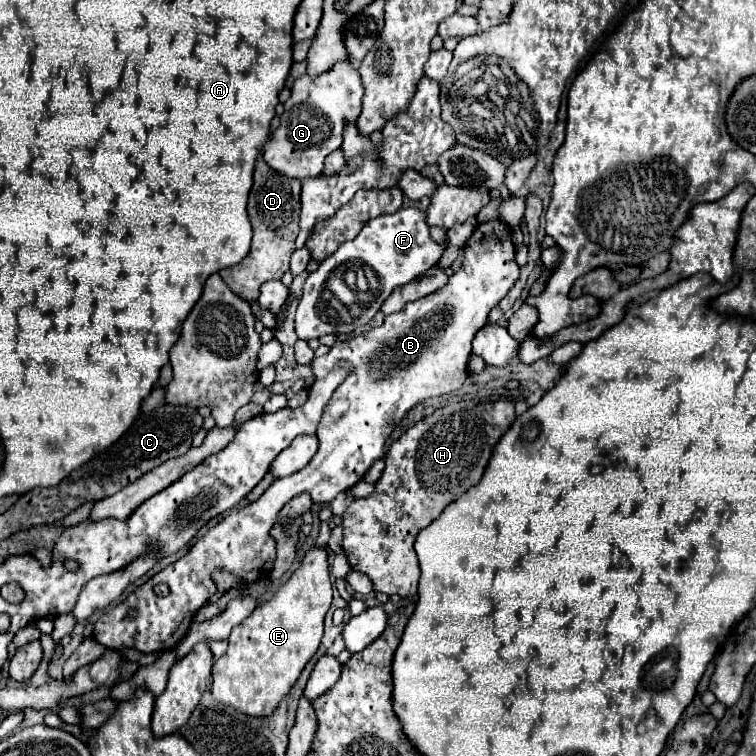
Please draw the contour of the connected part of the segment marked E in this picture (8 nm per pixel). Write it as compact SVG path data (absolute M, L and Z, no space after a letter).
M309 549L291 579L243 623L233 627L227 653L213 663L211 693L219 703L235 707L245 715L265 717L273 715L277 703L291 691L303 667L319 649L323 619L333 599L325 555L325 549Z

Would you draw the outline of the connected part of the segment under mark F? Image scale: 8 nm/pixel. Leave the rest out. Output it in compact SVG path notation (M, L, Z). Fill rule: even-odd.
M409 207L409 209L399 209L397 213L391 215L381 215L381 217L373 217L365 223L365 227L361 229L361 233L353 239L343 243L333 255L329 255L315 273L309 273L305 287L303 287L303 297L299 301L297 307L297 315L295 315L295 331L297 337L303 341L309 339L319 339L321 335L327 333L341 333L341 331L351 331L351 323L359 319L359 327L367 325L373 315L379 311L381 303L389 297L389 293L397 287L397 285L405 285L409 281L413 281L415 277L423 275L431 265L435 265L441 255L443 255L443 245L435 243L429 237L429 227L425 223L425 211L417 209L417 207ZM359 269L363 269L363 275L367 277L369 287L365 291L355 291L349 289L349 285L343 279L343 273L357 273Z

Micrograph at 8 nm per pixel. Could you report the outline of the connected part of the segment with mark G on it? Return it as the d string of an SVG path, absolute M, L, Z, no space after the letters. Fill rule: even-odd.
M351 61L335 63L327 73L319 75L319 79L311 79L309 75L297 79L291 89L291 97L285 101L281 125L271 133L269 143L263 147L265 163L273 171L299 181L321 175L325 157L341 147L343 125L355 123L359 117L361 95L361 75L357 65Z

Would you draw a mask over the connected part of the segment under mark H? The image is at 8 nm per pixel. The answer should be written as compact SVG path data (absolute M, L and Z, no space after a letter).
M459 401L439 407L423 421L409 427L389 447L385 455L385 469L381 479L375 483L375 491L369 497L355 499L349 505L349 509L343 513L343 551L347 555L347 561L355 571L361 571L371 579L375 591L383 591L387 595L397 593L401 597L417 595L419 563L413 549L417 533L423 527L427 527L431 521L435 521L449 503L453 503L469 487L479 483L495 443L513 425L513 421L515 421L515 407L511 401L495 401L495 403Z

